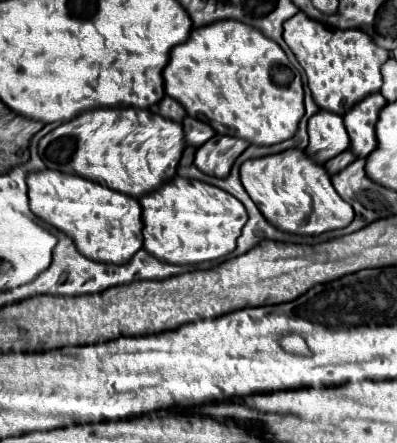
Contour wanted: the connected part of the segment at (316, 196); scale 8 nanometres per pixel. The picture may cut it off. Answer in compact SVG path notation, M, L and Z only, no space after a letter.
M297 148L243 162L241 182L265 220L283 232L319 236L329 230L345 228L353 220L351 204L335 192L327 170Z

